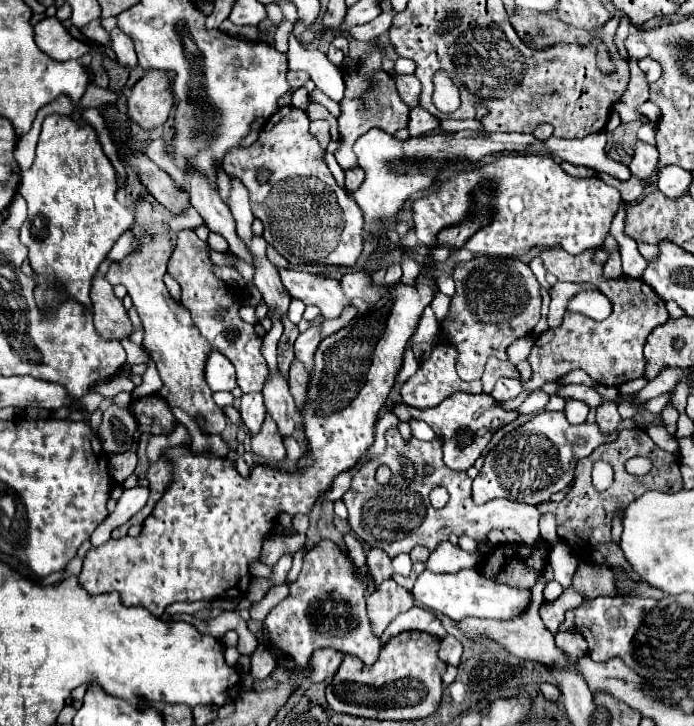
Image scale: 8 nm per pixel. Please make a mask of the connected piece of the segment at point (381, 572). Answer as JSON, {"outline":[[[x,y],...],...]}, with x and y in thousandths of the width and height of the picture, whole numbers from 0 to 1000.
{"outline":[[[543,753],[532,756],[532,762],[529,762],[529,781],[535,784],[535,792],[540,795],[543,806],[552,803],[555,798],[566,795],[563,770],[561,770],[561,764],[552,756],[543,756]]]}

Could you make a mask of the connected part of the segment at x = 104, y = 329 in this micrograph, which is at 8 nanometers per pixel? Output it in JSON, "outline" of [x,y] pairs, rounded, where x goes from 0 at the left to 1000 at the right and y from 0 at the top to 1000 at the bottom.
{"outline":[[[148,382],[134,384],[131,415],[134,415],[131,431],[134,431],[137,453],[140,459],[146,459],[146,464],[151,464],[154,470],[160,467],[174,470],[189,464],[189,459],[195,456],[192,445],[183,437],[177,415],[166,409],[163,393],[157,387],[151,387]]]}

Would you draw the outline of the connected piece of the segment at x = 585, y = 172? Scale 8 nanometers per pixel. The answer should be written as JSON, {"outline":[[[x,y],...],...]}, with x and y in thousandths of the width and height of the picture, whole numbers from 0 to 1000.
{"outline":[[[808,225],[808,230],[811,230],[814,238],[826,241],[826,244],[860,244],[860,238],[854,233],[849,233],[849,230],[829,230],[823,225]]]}

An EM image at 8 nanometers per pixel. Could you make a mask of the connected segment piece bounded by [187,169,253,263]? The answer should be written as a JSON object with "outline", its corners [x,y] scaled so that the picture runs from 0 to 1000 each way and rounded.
{"outline":[[[272,233],[269,249],[272,249],[275,282],[287,291],[287,296],[293,299],[301,318],[321,324],[327,329],[327,335],[330,335],[333,348],[339,348],[341,354],[347,354],[356,362],[365,362],[359,346],[353,343],[350,332],[339,321],[339,304],[336,304],[336,299],[330,293],[330,285],[321,280],[313,258],[307,258],[298,249],[298,244],[293,247],[293,241],[287,236],[281,236],[281,233]]]}

